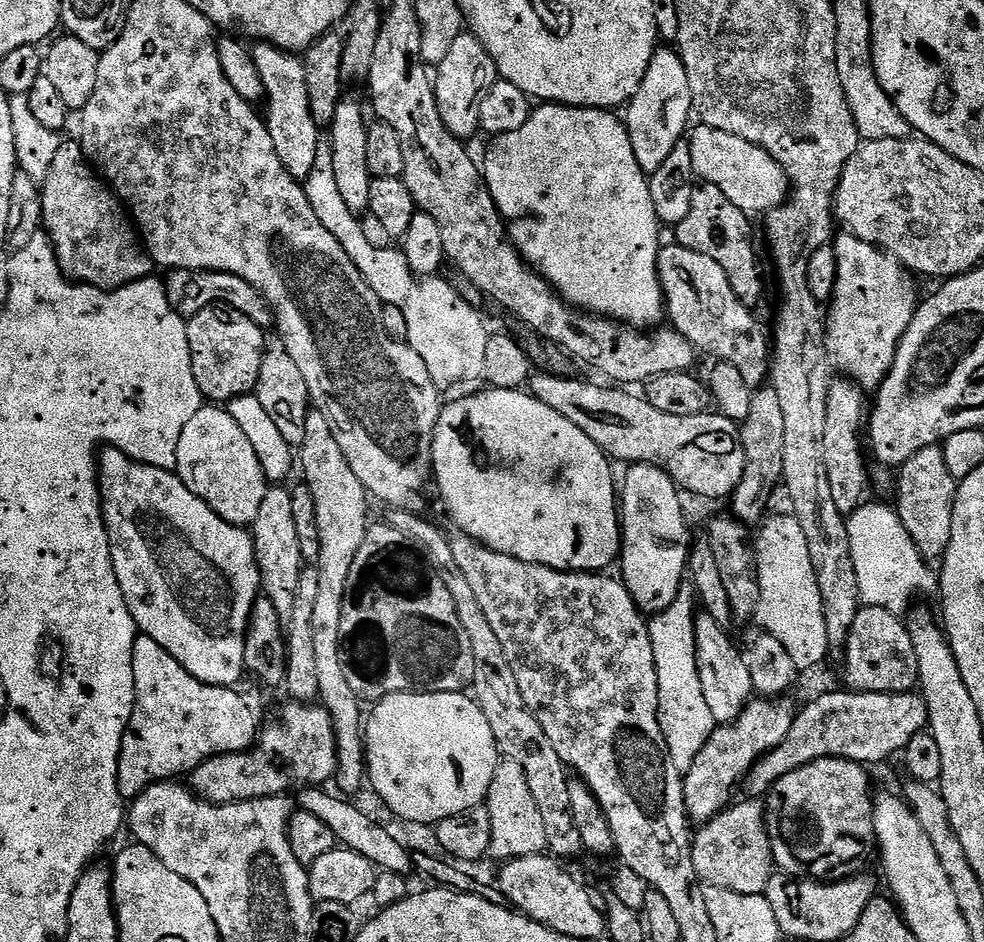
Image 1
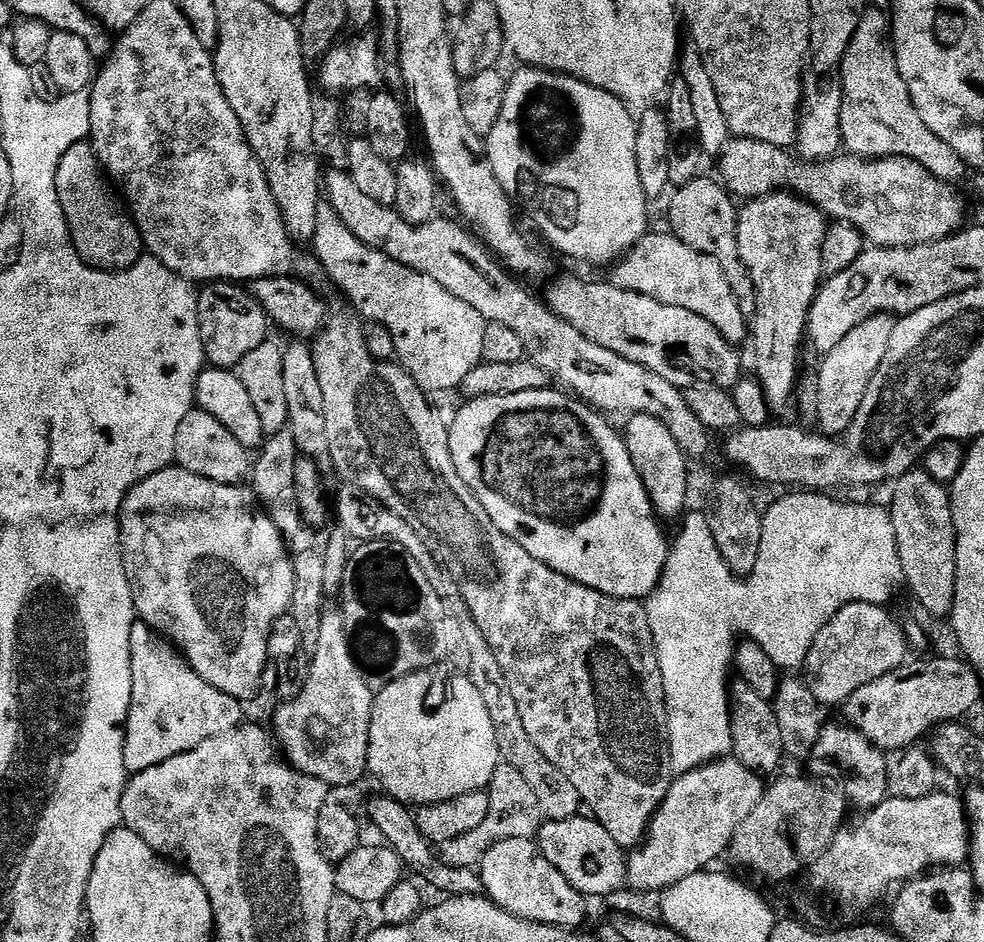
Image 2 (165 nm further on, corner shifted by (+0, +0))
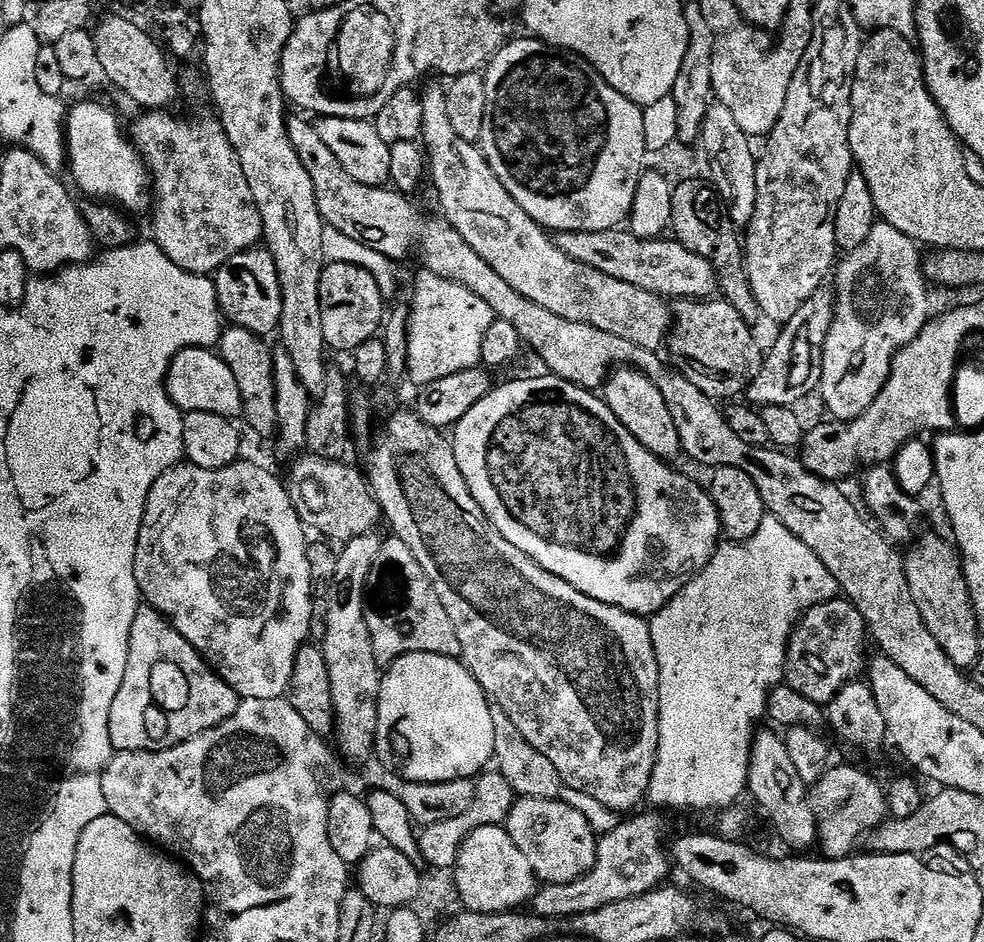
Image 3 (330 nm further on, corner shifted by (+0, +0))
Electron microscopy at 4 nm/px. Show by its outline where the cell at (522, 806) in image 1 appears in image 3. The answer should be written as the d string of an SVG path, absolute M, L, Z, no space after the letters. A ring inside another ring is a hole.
M500 771L481 772L476 780L474 803L470 805L470 810L466 810L466 814L462 814L459 818L449 818L447 822L429 824L419 833L421 861L424 864L428 863L429 869L455 869L456 853L460 851L470 833L482 826L503 825L517 799L516 791L510 786L510 782L506 782Z

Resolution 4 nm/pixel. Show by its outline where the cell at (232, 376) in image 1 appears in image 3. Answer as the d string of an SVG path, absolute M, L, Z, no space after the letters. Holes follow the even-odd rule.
M257 246L242 254L234 254L214 274L216 297L220 303L221 317L229 325L245 328L255 336L268 338L280 327L282 318L282 290L278 282L278 270L267 247Z

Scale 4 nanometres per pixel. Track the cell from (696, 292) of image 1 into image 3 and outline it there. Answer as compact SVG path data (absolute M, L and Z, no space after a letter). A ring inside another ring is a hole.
M613 230L610 232L557 232L554 241L558 250L574 262L589 264L618 282L630 282L642 290L650 290L661 298L683 298L686 300L703 300L717 291L716 272L698 254L686 250L675 238L657 238L643 240L630 230Z

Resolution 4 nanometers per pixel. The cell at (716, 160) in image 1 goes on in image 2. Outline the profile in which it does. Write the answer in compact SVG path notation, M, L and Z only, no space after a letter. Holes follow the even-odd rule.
M732 138L725 146L718 163L721 176L719 179L737 201L757 200L760 196L771 196L777 190L787 190L804 197L824 213L825 217L836 222L852 224L862 233L869 245L877 248L909 248L938 242L965 227L964 200L952 189L955 187L949 181L940 180L934 174L930 174L921 164L910 158L887 156L881 160L863 160L860 156L837 154L831 160L805 162L791 151L770 146L766 142Z

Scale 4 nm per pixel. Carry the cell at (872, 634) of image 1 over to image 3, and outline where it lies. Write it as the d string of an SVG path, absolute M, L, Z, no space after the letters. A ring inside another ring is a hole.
M847 598L828 600L825 604L814 606L801 616L800 623L791 629L788 637L788 657L784 663L786 682L813 706L827 706L834 698L834 694L842 690L842 686L851 684L865 675L866 665L870 659L868 644L870 648L868 625L865 624L860 611Z

